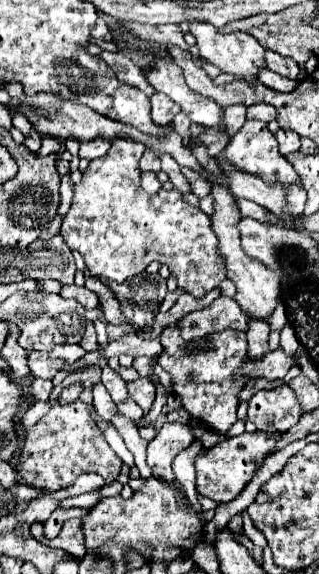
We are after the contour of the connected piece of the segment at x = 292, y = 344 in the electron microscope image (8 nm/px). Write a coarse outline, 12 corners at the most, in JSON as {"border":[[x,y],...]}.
{"border":[[290,325],[282,329],[280,347],[288,357],[300,347]]}

